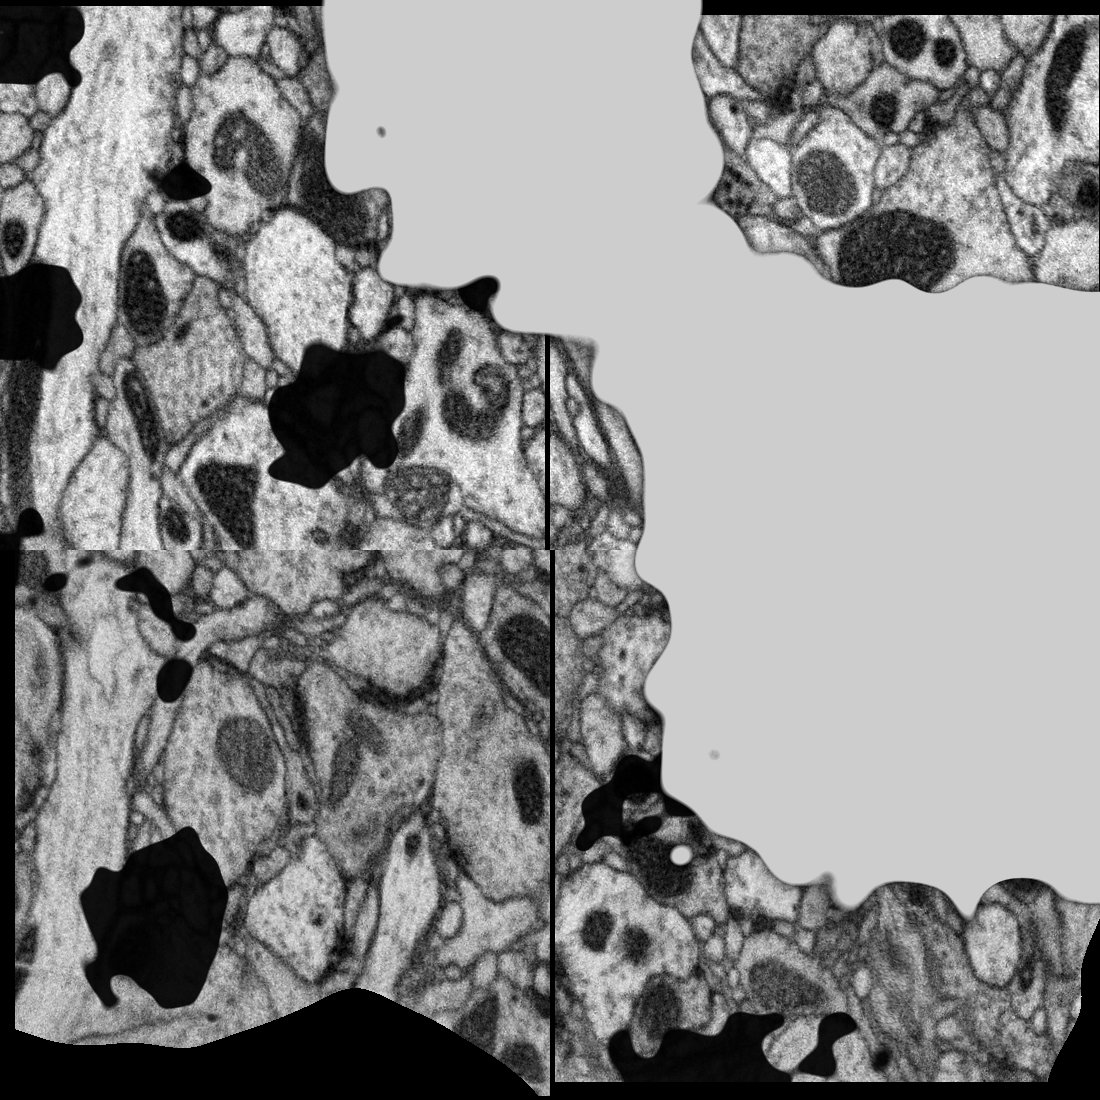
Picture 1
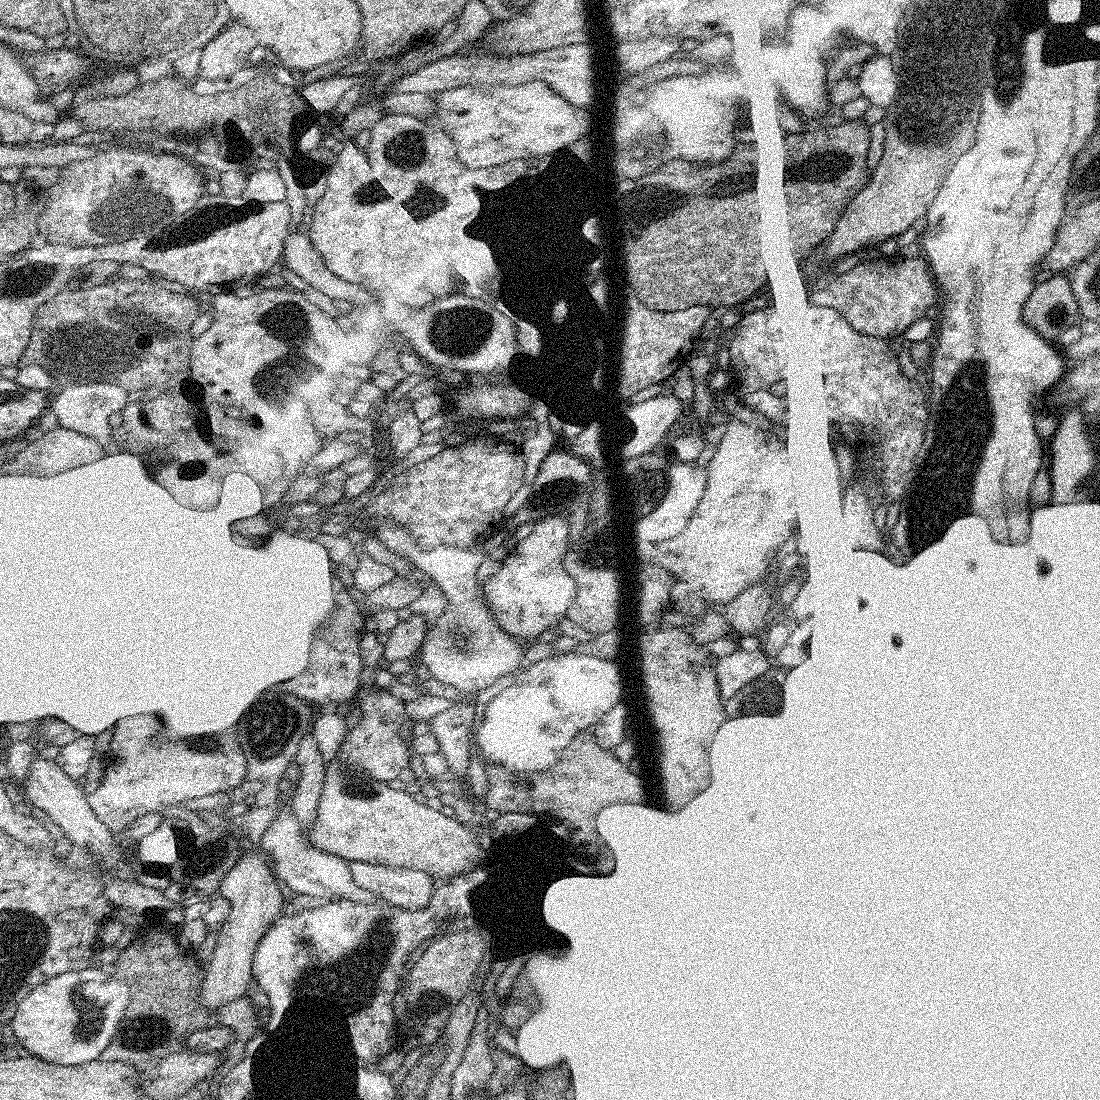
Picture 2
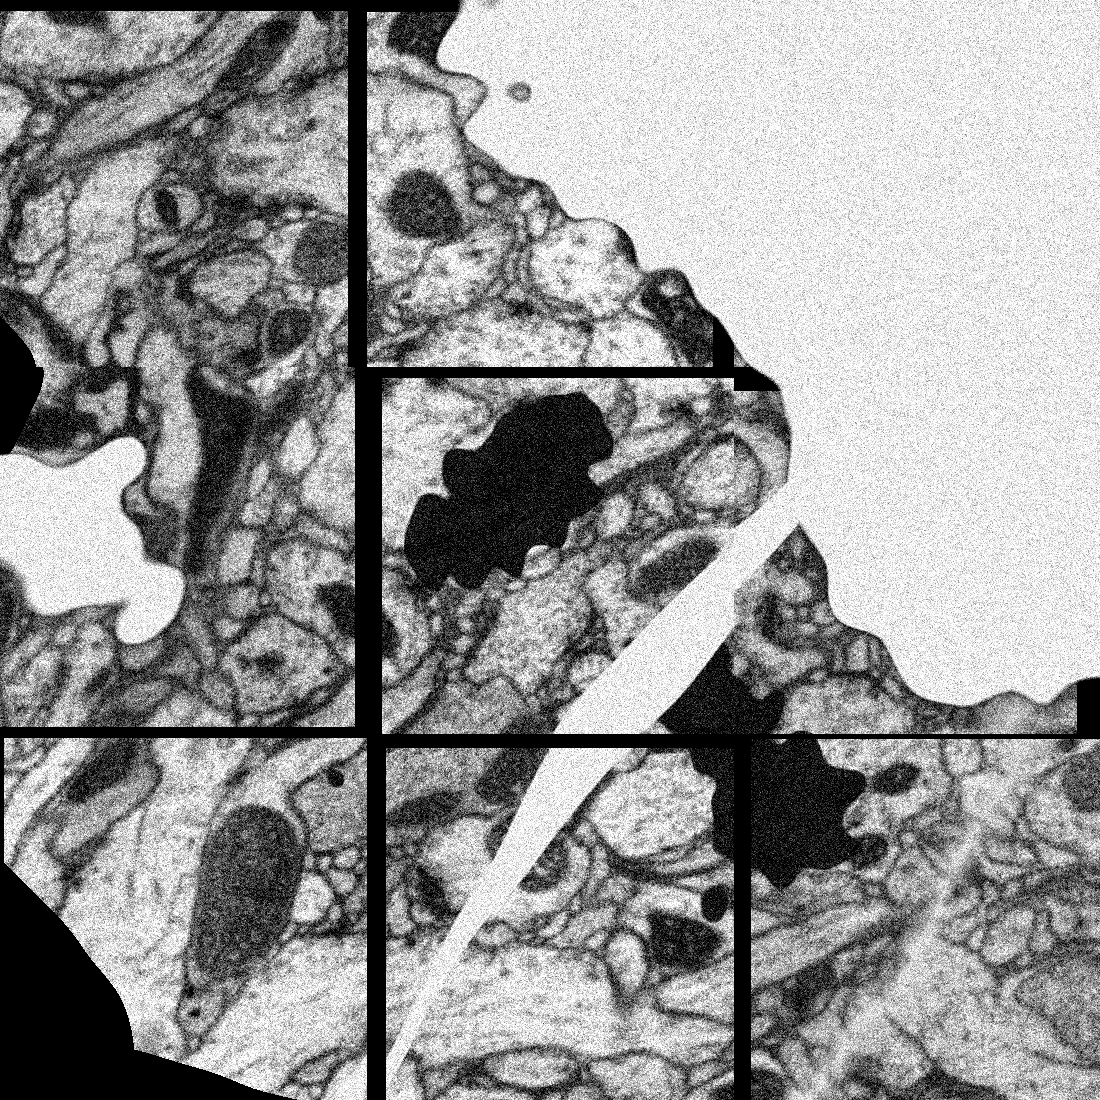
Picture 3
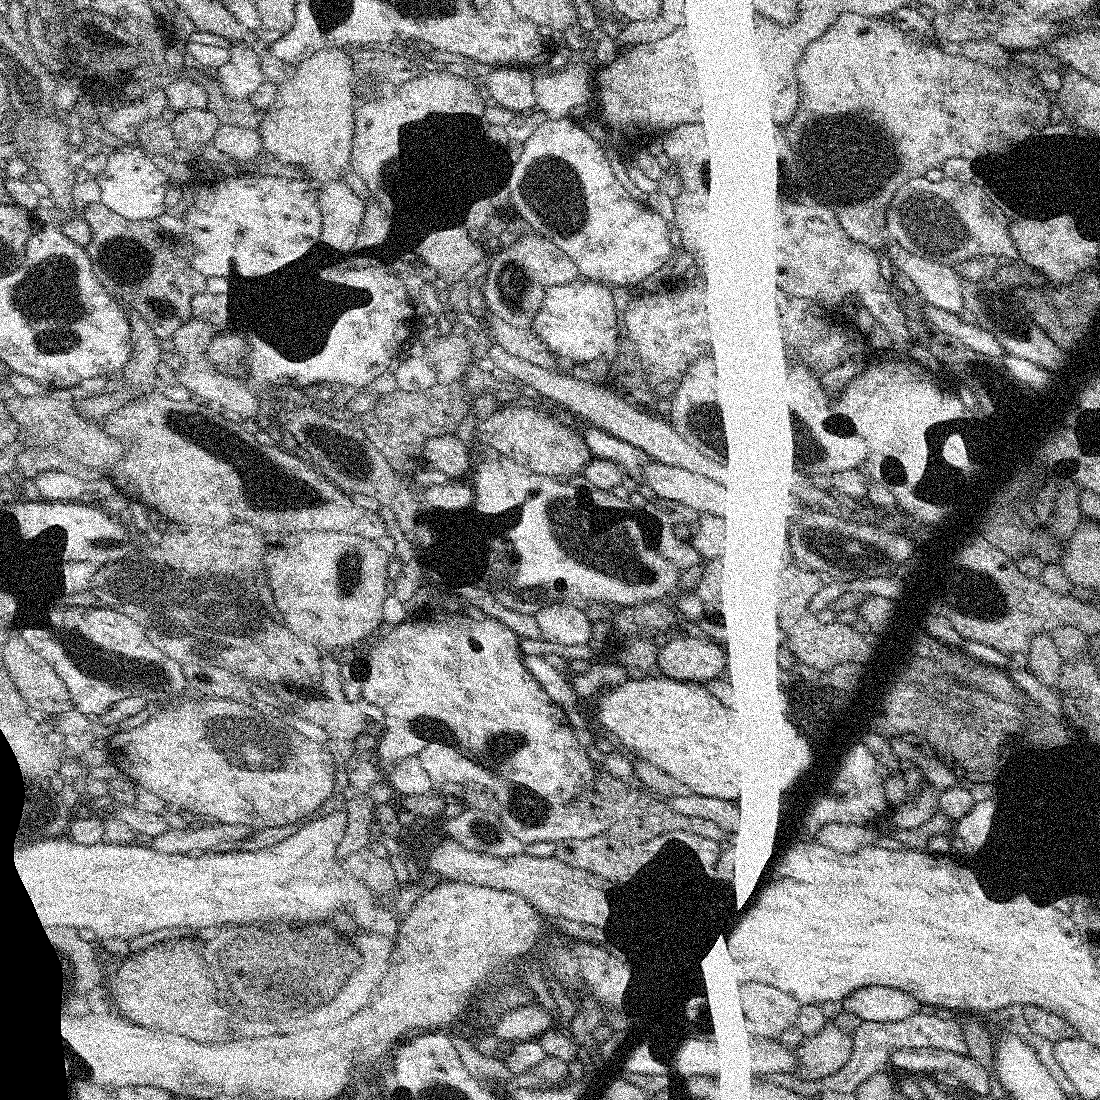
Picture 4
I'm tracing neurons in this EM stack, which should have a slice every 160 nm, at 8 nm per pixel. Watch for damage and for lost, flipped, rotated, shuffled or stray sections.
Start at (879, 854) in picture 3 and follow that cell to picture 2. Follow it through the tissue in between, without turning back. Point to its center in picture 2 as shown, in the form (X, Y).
(404, 244)

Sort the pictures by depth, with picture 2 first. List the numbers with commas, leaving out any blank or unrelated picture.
2, 3, 4, 1

